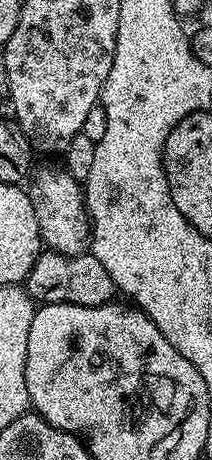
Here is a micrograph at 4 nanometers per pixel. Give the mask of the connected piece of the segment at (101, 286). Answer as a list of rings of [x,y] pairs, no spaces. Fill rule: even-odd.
[[[89,251],[70,257],[59,252],[40,252],[25,282],[27,294],[39,305],[80,305],[101,307],[116,300],[117,290],[109,271],[105,271],[99,257]]]

